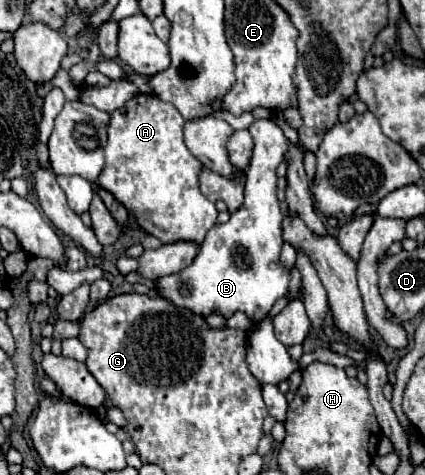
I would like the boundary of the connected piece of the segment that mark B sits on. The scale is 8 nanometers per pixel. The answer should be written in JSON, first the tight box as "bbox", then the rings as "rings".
{"bbox":[157,119,291,323],"rings":[[[255,119],[249,125],[249,133],[253,135],[255,149],[253,149],[251,163],[245,169],[247,181],[245,181],[243,207],[239,211],[235,211],[225,225],[215,225],[209,229],[209,233],[205,235],[205,241],[199,247],[197,257],[193,259],[193,263],[189,267],[185,267],[179,273],[173,273],[173,275],[157,277],[157,295],[161,295],[163,299],[169,299],[173,305],[189,309],[191,313],[201,315],[201,317],[217,313],[227,319],[229,315],[241,311],[241,313],[249,315],[249,319],[253,319],[253,323],[257,323],[257,319],[263,319],[271,311],[271,307],[275,305],[277,299],[285,297],[289,293],[289,279],[291,279],[289,269],[279,259],[281,249],[283,249],[283,239],[281,239],[283,213],[279,209],[279,201],[275,195],[275,189],[277,189],[275,169],[283,161],[289,141],[273,119]]]}

